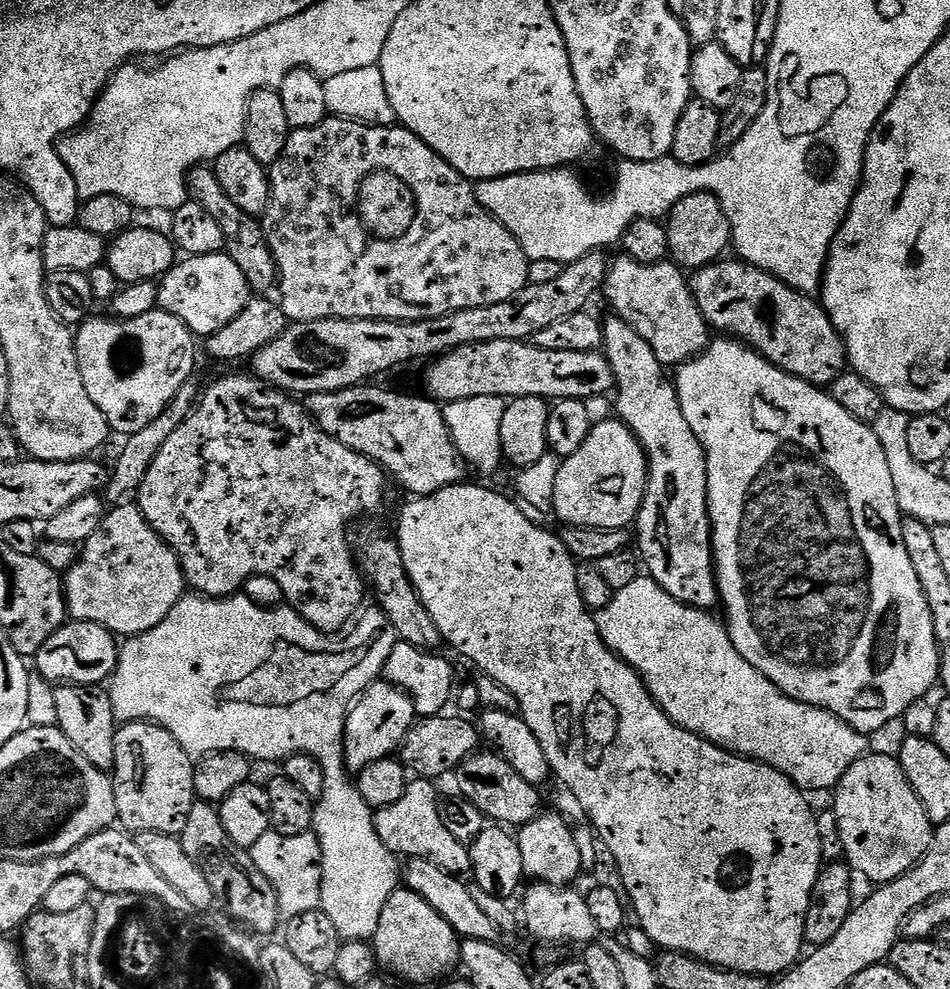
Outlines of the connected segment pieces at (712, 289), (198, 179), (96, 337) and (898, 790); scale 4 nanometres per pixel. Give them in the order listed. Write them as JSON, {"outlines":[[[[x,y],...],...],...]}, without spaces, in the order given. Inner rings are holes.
{"outlines":[[[[721,258],[691,273],[692,293],[709,329],[727,334],[760,353],[786,374],[817,386],[831,386],[849,367],[848,351],[823,303],[746,264],[739,258]]],[[[199,164],[188,173],[186,192],[190,199],[198,202],[217,220],[218,226],[222,226],[224,252],[230,258],[234,258],[234,263],[238,270],[242,270],[242,275],[246,277],[246,282],[253,293],[271,293],[271,288],[273,291],[277,287],[278,273],[276,259],[267,238],[264,237],[261,221],[255,216],[246,214],[246,210],[238,210],[238,205],[226,195],[226,190],[222,190],[221,184],[218,183],[215,167],[208,164]]],[[[159,310],[142,314],[142,318],[129,320],[96,319],[85,320],[75,333],[78,370],[82,374],[82,382],[86,382],[86,394],[90,394],[90,402],[94,402],[98,410],[102,410],[102,414],[108,419],[109,429],[113,433],[121,432],[121,437],[127,438],[150,426],[150,422],[154,422],[154,418],[158,418],[158,414],[166,410],[174,394],[182,390],[185,382],[193,379],[198,340],[181,320]]],[[[874,752],[864,755],[854,762],[854,766],[850,766],[850,770],[846,770],[846,774],[842,774],[834,789],[834,811],[844,847],[843,859],[853,873],[860,875],[861,872],[866,879],[873,880],[873,885],[879,886],[902,878],[902,874],[920,863],[932,841],[934,826],[918,794],[914,794],[914,786],[910,786],[899,759],[895,755],[883,756],[880,752]]]]}

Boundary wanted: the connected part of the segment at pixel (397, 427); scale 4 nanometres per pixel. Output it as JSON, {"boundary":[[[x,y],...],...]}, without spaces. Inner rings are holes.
{"boundary":[[[365,382],[337,392],[313,392],[307,397],[306,411],[330,438],[379,464],[413,497],[461,483],[466,465],[446,426],[443,407],[423,395],[403,396],[374,385]]]}

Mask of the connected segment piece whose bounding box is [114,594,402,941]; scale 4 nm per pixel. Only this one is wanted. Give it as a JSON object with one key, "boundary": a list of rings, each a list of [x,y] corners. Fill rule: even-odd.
{"boundary":[[[185,594],[160,625],[154,626],[152,630],[146,630],[145,633],[140,633],[137,636],[127,637],[123,641],[120,650],[120,662],[114,673],[114,681],[116,680],[114,703],[117,721],[120,724],[134,724],[138,720],[147,720],[153,724],[160,724],[170,734],[174,734],[174,738],[180,743],[182,750],[186,750],[186,754],[190,757],[203,758],[216,752],[238,751],[256,762],[258,760],[283,762],[289,756],[306,752],[319,761],[321,766],[324,767],[324,773],[328,779],[326,800],[327,803],[332,803],[332,833],[329,836],[326,836],[326,834],[320,836],[320,845],[322,846],[322,898],[320,899],[319,909],[326,914],[326,918],[331,918],[334,921],[334,926],[338,926],[341,941],[371,941],[372,935],[378,930],[378,918],[382,918],[382,910],[386,906],[390,894],[394,894],[402,884],[401,861],[398,859],[397,853],[391,852],[382,842],[382,838],[378,838],[374,809],[366,802],[366,798],[362,798],[362,794],[356,788],[353,777],[348,771],[348,764],[344,760],[344,727],[348,721],[348,711],[370,685],[381,679],[386,662],[390,658],[394,646],[398,643],[396,628],[384,612],[373,610],[373,612],[368,612],[363,616],[364,613],[355,621],[351,631],[343,636],[330,632],[319,632],[314,626],[310,626],[310,622],[306,622],[306,618],[299,616],[291,606],[263,608],[254,602],[250,602],[250,598],[246,598],[242,594],[223,598]]]}

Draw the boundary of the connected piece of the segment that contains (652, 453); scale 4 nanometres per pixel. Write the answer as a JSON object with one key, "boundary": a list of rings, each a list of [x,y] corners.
{"boundary":[[[612,314],[609,320],[603,321],[604,325],[604,347],[602,349],[605,356],[608,357],[612,373],[616,375],[616,383],[614,385],[614,412],[619,419],[623,420],[632,433],[640,439],[640,445],[644,447],[644,454],[648,458],[648,488],[644,491],[644,501],[640,507],[640,515],[634,521],[634,532],[640,535],[639,555],[642,557],[643,567],[646,569],[647,575],[658,582],[658,586],[662,586],[662,590],[666,590],[668,594],[674,598],[678,598],[683,604],[690,604],[695,608],[712,610],[720,604],[720,590],[716,586],[716,559],[712,557],[712,523],[710,522],[710,514],[708,513],[708,459],[704,453],[704,445],[698,442],[698,438],[694,434],[694,430],[690,430],[690,422],[686,422],[686,414],[682,414],[682,406],[680,399],[676,393],[676,385],[667,376],[665,365],[658,362],[658,358],[654,354],[654,350],[650,350],[650,342],[646,342],[646,338],[642,338],[642,334],[638,334],[638,330],[634,330],[634,326],[630,326],[628,320]]]}

